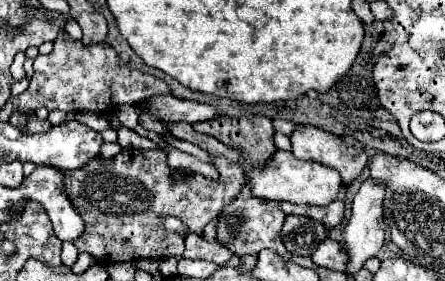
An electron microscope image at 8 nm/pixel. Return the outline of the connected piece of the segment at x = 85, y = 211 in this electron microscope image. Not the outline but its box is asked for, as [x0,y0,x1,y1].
[65,148,245,264]

